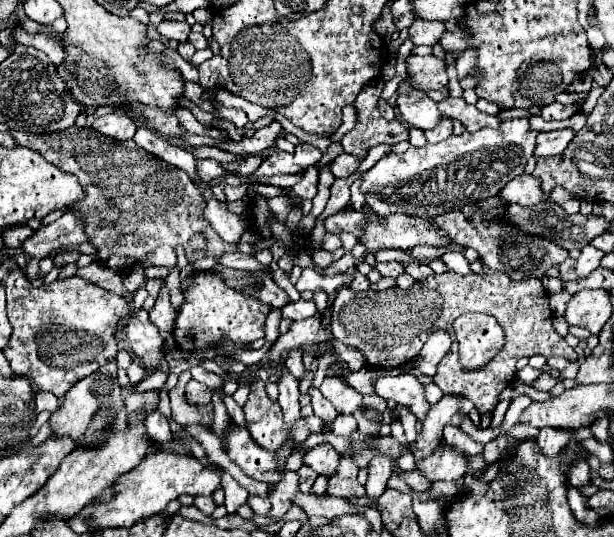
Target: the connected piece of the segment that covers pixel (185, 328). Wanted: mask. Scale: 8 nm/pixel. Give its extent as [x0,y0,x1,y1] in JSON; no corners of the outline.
[175,272,271,350]

